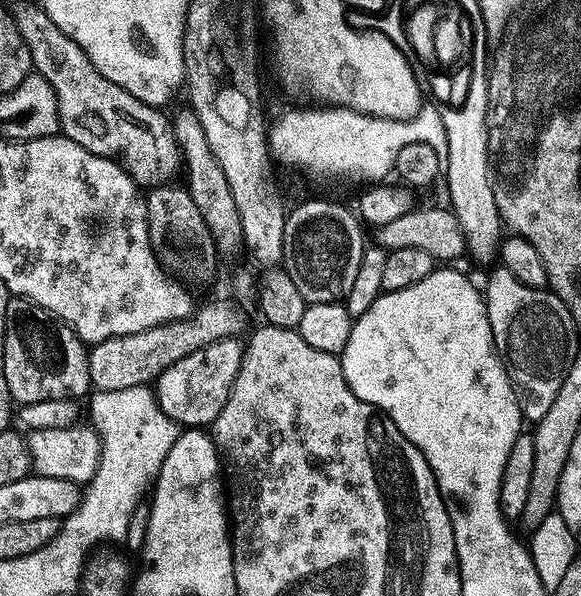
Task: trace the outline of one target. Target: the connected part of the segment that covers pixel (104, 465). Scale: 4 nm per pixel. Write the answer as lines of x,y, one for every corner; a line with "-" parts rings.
149,385
112,391
97,389
89,400
90,424
101,442
101,458
79,505
61,521
74,532
74,548
82,548
87,556
102,538
125,541
129,520
141,503
140,496
157,479
164,458
180,434
180,426
163,412
157,393

